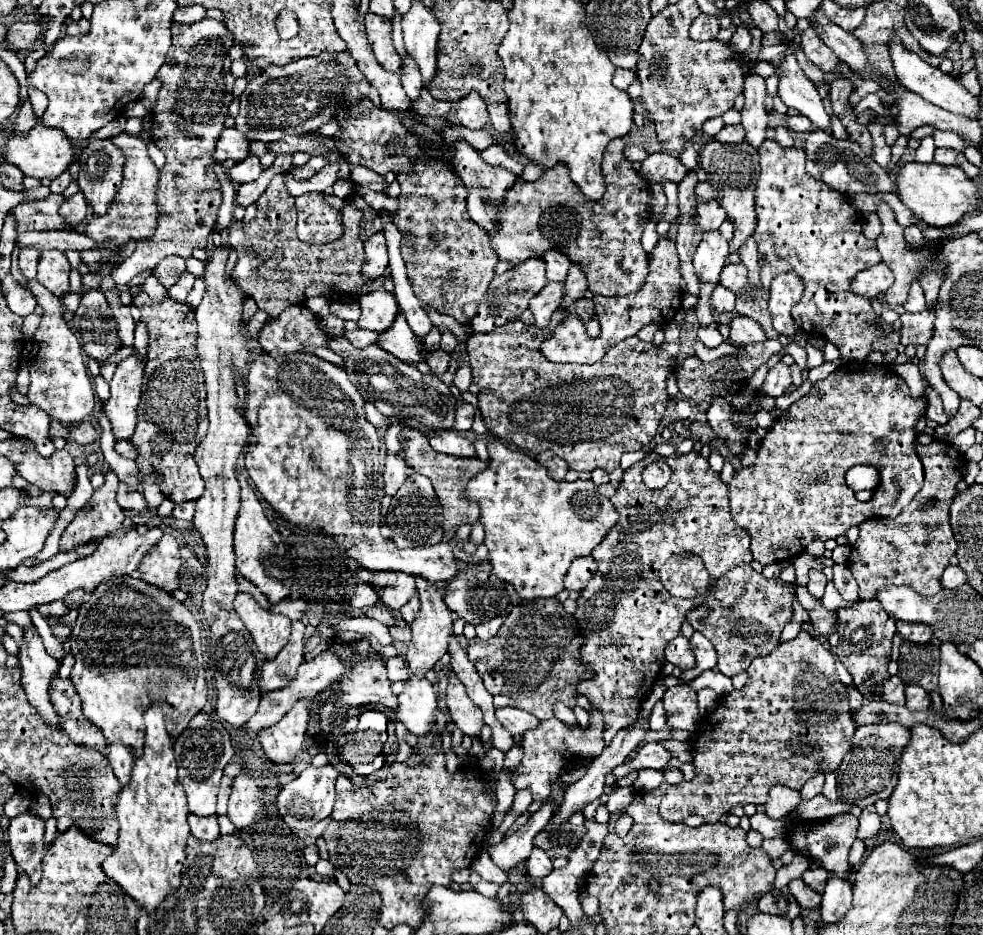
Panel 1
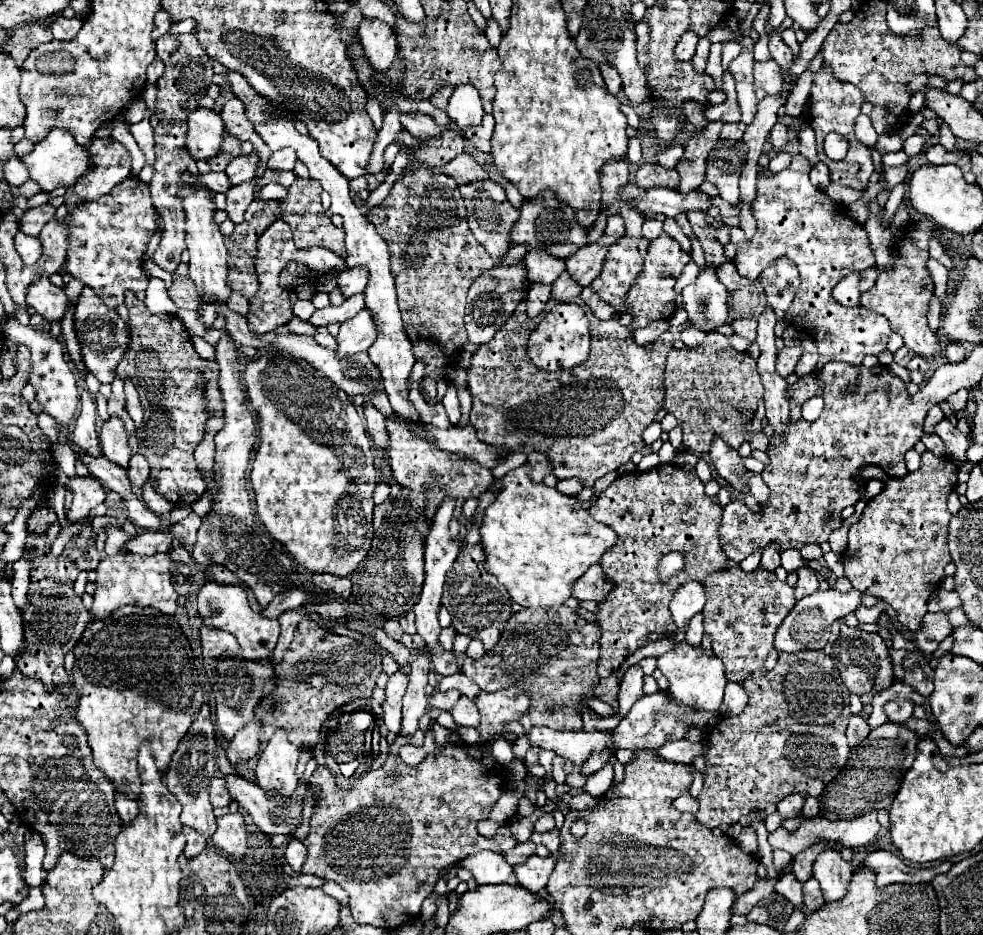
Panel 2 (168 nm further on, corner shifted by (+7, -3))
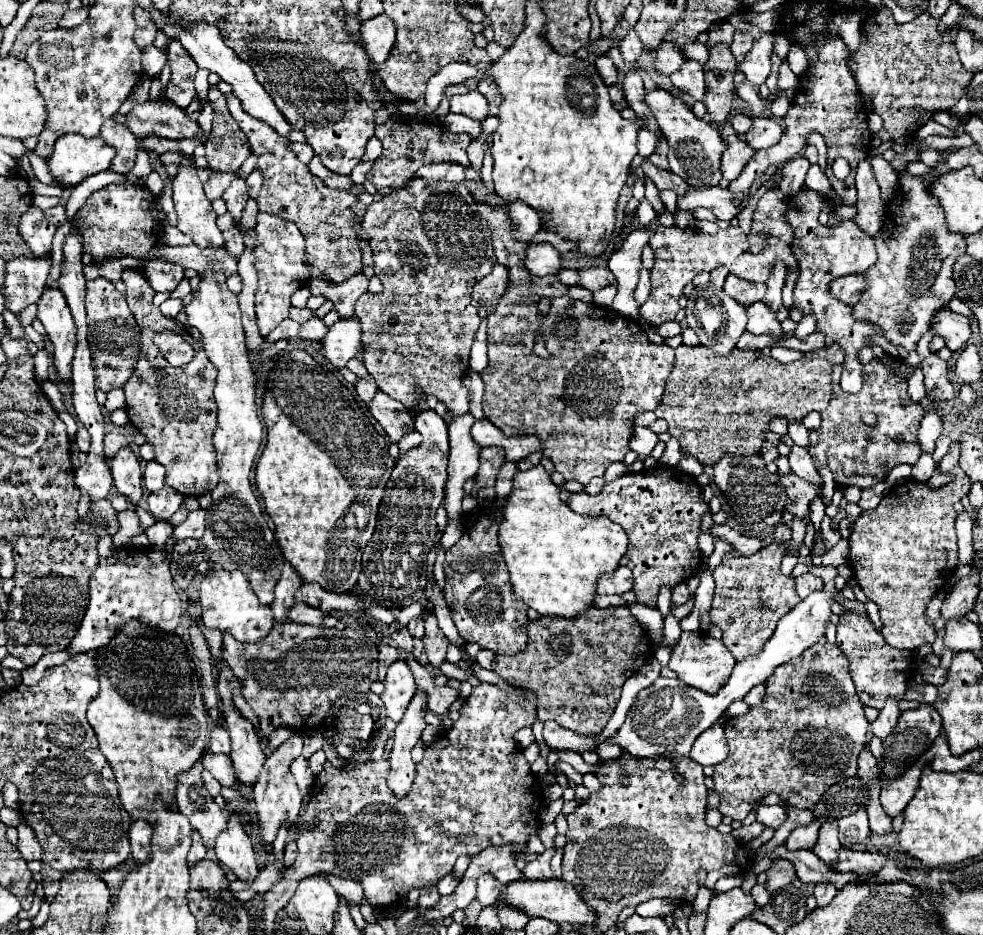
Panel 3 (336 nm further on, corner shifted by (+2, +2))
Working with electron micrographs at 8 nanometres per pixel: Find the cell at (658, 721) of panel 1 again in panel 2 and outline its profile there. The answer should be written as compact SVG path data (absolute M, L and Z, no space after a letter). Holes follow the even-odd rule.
M696 614L696 616L690 620L688 628L686 628L686 642L698 648L698 646L702 644L702 636L704 636L704 630L702 630L702 616Z

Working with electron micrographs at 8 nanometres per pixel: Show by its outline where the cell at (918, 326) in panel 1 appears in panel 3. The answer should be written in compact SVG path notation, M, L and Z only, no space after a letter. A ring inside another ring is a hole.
M907 169L899 173L899 189L897 195L885 207L885 223L877 235L873 235L875 249L877 249L877 263L869 267L863 277L867 279L867 287L861 293L857 305L853 305L853 315L859 321L867 321L875 325L893 345L905 347L909 351L907 365L909 369L917 369L921 363L915 347L923 333L929 329L931 315L949 303L955 295L955 283L951 279L951 267L959 255L965 253L965 243L961 233L951 233L943 223L943 213L939 209L939 201L929 191L929 181L925 183L923 177L909 175Z

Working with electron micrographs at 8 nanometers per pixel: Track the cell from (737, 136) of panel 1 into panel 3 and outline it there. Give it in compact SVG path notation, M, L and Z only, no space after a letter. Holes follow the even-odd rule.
M735 113L735 115L731 117L731 125L733 125L735 133L743 135L743 133L751 127L751 117L749 117L749 115L745 115L745 113Z

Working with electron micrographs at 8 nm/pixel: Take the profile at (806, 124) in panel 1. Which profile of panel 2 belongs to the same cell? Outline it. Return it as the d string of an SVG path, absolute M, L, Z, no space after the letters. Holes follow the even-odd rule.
M782 122L774 124L774 128L770 132L770 140L772 140L774 150L782 150L788 144L788 126Z

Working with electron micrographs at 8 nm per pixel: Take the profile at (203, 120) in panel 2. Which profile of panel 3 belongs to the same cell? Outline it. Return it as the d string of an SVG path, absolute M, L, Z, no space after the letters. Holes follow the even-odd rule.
M163 99L145 101L143 105L135 105L127 113L127 127L135 137L159 135L167 139L185 139L201 133L199 125L189 119L189 115L179 109L175 103Z

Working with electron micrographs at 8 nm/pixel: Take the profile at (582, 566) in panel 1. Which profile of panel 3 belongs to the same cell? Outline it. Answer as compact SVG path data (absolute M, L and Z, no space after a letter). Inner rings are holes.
M619 567L611 575L603 575L597 583L599 595L623 595L633 589L633 573L629 567Z

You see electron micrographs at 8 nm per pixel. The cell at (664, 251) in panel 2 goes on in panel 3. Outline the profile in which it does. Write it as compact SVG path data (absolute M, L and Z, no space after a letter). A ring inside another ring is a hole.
M659 225L657 229L653 229L649 233L649 245L655 253L655 265L651 269L651 295L649 299L639 307L641 317L649 323L649 325L663 325L665 321L673 321L677 311L679 311L679 297L683 295L683 287L687 283L693 281L695 275L703 273L703 271L713 271L719 265L725 265L729 269L729 273L747 279L747 281L755 281L755 283L765 283L767 275L771 273L771 247L775 247L775 259L781 259L787 263L787 267L791 269L795 265L795 257L789 245L785 245L783 241L779 241L777 237L769 235L765 239L765 251L759 255L753 255L749 251L749 241L747 235L739 229L739 227L727 227L727 229L719 229L717 233L709 235L703 233L697 227L687 227L681 229L677 225L671 227L663 227Z

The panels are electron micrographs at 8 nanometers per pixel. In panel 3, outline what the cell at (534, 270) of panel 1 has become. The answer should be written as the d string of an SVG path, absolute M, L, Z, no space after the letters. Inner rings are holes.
M497 263L489 275L485 275L479 283L475 283L471 295L473 305L483 307L487 313L495 311L505 287L507 287L507 269Z

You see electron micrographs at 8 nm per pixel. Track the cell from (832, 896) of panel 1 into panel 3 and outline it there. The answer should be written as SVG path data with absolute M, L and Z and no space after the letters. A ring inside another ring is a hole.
M827 819L823 821L821 829L819 829L819 839L817 839L817 845L813 847L813 853L829 863L829 865L835 865L837 863L837 851L839 851L841 843L837 839L837 821L835 819Z

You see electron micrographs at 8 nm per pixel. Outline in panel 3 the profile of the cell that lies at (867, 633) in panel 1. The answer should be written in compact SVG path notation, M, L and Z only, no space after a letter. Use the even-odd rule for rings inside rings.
M851 611L841 617L837 625L837 645L845 653L845 657L851 663L851 677L857 687L857 695L867 707L877 707L883 709L887 699L903 699L903 693L907 691L907 681L915 673L907 673L913 669L913 651L905 649L895 649L885 643L883 635L875 629L871 619L865 613Z

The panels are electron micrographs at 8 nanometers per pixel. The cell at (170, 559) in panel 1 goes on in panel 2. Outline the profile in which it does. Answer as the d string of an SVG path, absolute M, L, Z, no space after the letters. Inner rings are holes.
M116 554L106 556L100 560L96 572L96 592L94 592L94 606L90 610L92 618L108 616L114 608L124 604L140 604L140 606L154 606L164 614L174 614L176 610L176 590L170 578L170 554L154 554L154 556L134 556L134 554Z

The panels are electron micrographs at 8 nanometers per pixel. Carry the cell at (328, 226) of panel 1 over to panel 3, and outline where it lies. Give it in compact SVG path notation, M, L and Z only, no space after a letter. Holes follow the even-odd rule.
M229 93L227 107L241 131L247 135L251 151L259 155L255 165L263 173L263 187L259 191L257 203L261 213L279 215L285 221L293 221L305 237L307 263L311 265L316 276L327 274L331 283L343 283L351 275L363 271L362 250L357 243L357 231L353 229L355 213L353 205L359 201L351 191L329 189L321 179L309 173L309 167L303 165L291 149L291 143L283 139L273 127L261 123L259 119L247 115L241 107L241 101Z

